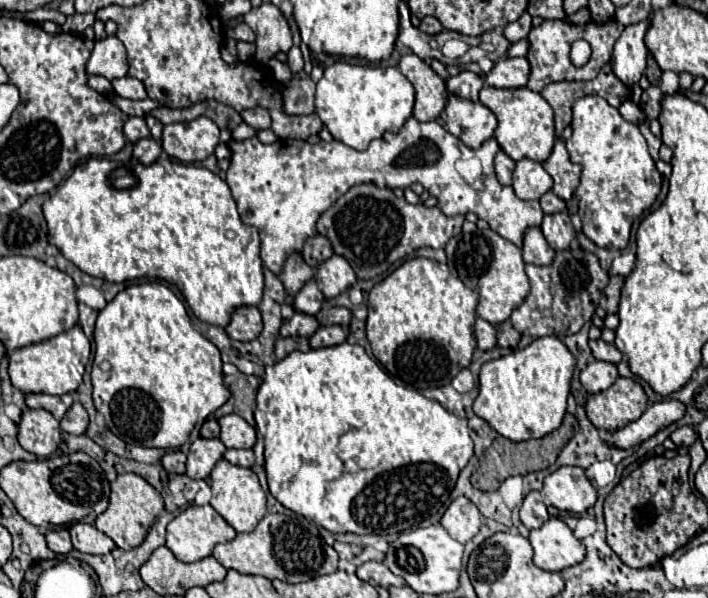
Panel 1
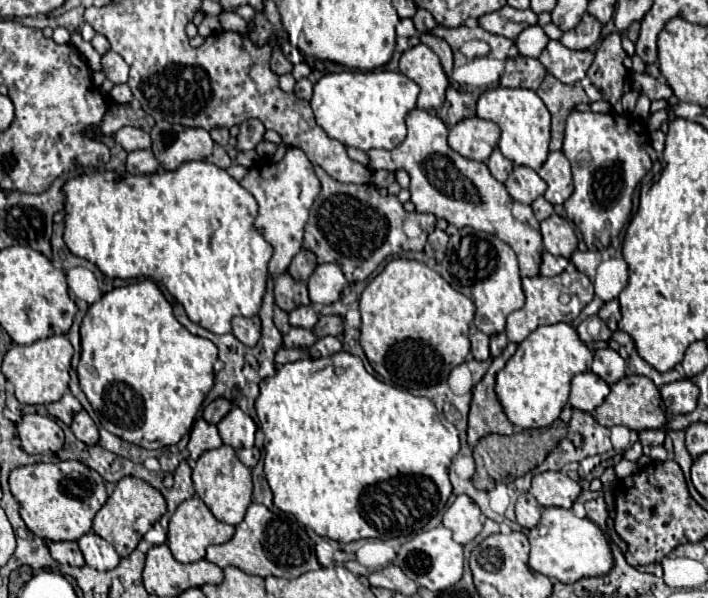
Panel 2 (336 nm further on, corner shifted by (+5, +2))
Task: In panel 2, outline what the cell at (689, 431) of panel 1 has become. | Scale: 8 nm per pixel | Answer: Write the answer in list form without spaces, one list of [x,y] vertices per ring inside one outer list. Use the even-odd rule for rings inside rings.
[[[657,428],[657,430],[641,430],[639,432],[639,442],[643,444],[645,452],[649,448],[653,448],[653,446],[661,446],[663,440],[665,440],[665,430],[661,430],[661,428]]]

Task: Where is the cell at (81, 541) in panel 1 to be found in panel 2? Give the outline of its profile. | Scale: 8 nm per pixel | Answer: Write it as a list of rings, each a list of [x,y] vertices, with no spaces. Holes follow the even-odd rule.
[[[95,532],[81,536],[77,544],[85,556],[85,562],[99,572],[113,570],[121,560],[121,556],[115,552],[115,548],[107,540],[103,540],[101,536],[97,536]]]

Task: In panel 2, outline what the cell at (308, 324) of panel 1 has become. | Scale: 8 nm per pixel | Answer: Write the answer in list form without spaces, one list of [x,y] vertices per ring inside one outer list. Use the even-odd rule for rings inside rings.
[[[291,328],[289,334],[283,336],[285,348],[311,348],[317,342],[317,336],[305,328]]]

